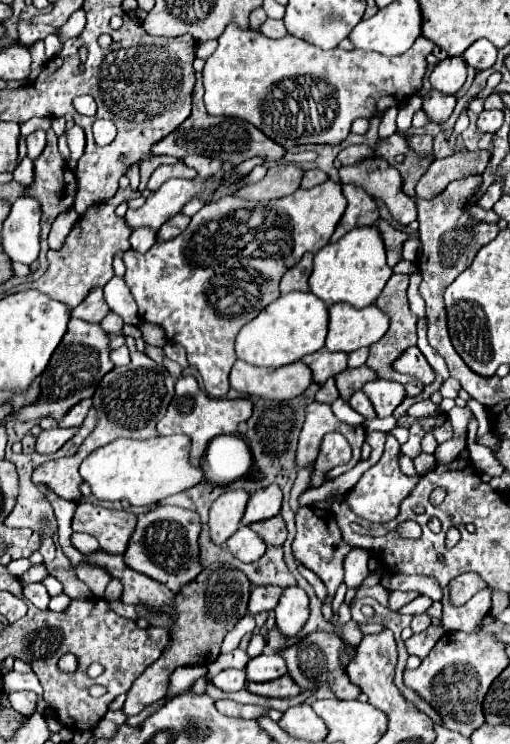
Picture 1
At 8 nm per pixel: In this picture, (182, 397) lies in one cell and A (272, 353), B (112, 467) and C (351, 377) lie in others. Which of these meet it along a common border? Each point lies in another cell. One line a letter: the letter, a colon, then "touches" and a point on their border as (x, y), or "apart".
A: apart
B: touches (187, 437)
C: apart

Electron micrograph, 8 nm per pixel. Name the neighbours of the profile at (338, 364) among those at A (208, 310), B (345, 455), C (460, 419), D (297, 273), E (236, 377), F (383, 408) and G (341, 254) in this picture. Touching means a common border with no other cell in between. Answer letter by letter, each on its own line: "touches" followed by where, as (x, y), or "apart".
A: apart
B: apart
C: apart
D: apart
E: touches (310, 369)
F: apart
G: apart

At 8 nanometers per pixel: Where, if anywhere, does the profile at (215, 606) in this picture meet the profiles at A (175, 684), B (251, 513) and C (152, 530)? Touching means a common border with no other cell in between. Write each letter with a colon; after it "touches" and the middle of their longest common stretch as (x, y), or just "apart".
A: touches (176, 668)
B: apart
C: touches (190, 581)

